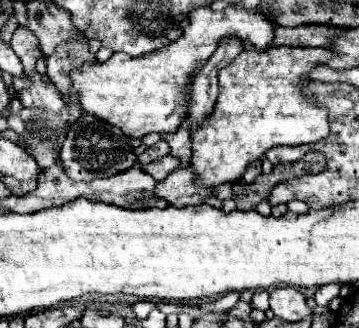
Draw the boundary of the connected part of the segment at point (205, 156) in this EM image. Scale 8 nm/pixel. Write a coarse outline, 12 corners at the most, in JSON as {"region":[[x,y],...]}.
{"region":[[327,48],[241,52],[193,130],[203,188],[269,148],[323,140],[303,74]]}

